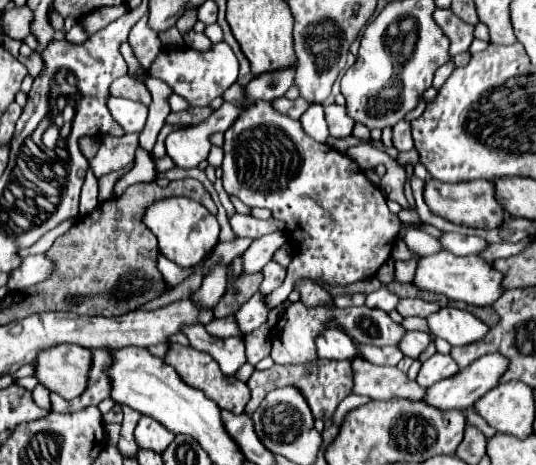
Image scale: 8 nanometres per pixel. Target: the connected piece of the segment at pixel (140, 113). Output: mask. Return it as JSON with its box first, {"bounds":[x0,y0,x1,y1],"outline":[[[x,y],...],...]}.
{"bounds":[107,97,147,133],"outline":[[[111,97],[107,101],[109,113],[113,115],[113,119],[125,129],[125,133],[141,133],[147,121],[147,107],[131,101],[131,99],[119,99],[119,97]]]}

